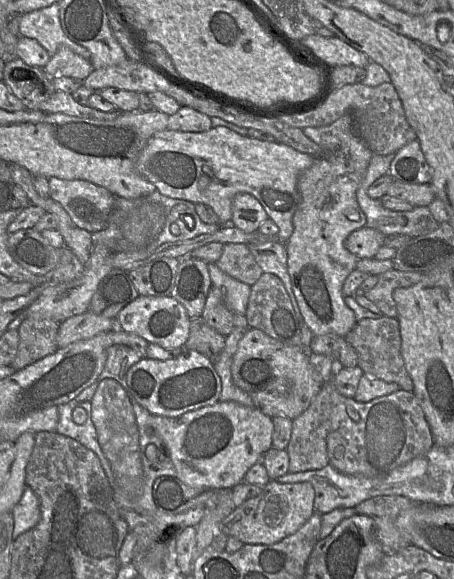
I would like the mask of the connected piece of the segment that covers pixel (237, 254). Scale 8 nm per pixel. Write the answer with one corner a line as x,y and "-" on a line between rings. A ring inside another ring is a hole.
224,244
223,254
216,264
224,273
250,286
264,273
248,244

